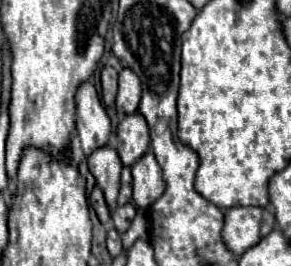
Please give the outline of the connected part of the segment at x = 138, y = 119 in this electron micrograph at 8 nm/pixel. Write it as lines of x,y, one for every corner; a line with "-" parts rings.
139,112
127,114
117,126
119,158
125,166
137,162
149,148
149,126

